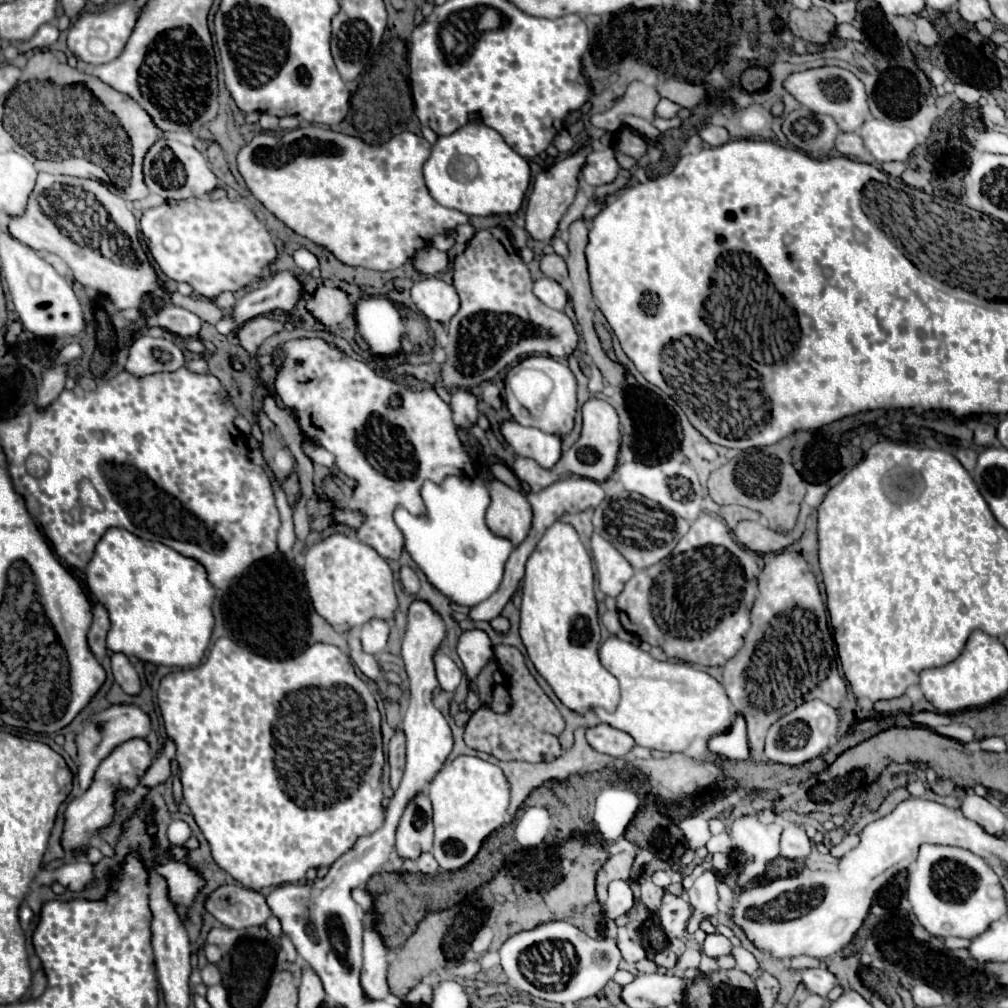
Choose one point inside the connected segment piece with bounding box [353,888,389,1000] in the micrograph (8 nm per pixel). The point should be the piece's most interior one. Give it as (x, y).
(373, 982)

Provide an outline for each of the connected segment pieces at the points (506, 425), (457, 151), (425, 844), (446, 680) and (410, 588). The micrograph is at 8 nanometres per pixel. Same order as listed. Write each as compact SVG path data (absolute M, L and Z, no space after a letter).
M513 420L503 422L501 432L505 440L513 446L515 454L533 458L541 468L555 468L561 458L561 438L545 434L537 428L525 428Z
M471 118L467 126L451 136L439 136L423 174L431 196L441 200L441 206L467 216L515 214L531 180L527 160L513 152L499 132L483 126L477 118Z
M425 792L415 796L405 808L397 828L397 856L403 860L417 860L433 846L433 820L431 802Z
M443 652L435 654L435 672L437 672L439 686L445 692L455 692L461 678L463 678L463 672L457 668L457 664L449 656L445 656Z
M403 566L399 576L401 576L401 584L403 584L405 592L409 592L409 594L419 592L419 578L417 578L417 574L415 574L415 570L411 566Z

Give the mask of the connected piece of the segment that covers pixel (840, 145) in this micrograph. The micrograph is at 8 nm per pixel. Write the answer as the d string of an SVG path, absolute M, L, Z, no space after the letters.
M839 132L837 140L835 140L835 148L837 148L837 152L841 152L847 158L859 158L865 152L861 136L855 132Z

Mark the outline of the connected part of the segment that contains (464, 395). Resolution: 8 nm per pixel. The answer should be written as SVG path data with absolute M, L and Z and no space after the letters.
M457 388L457 392L453 392L451 396L451 410L453 410L453 422L469 430L479 416L477 396L467 388Z

